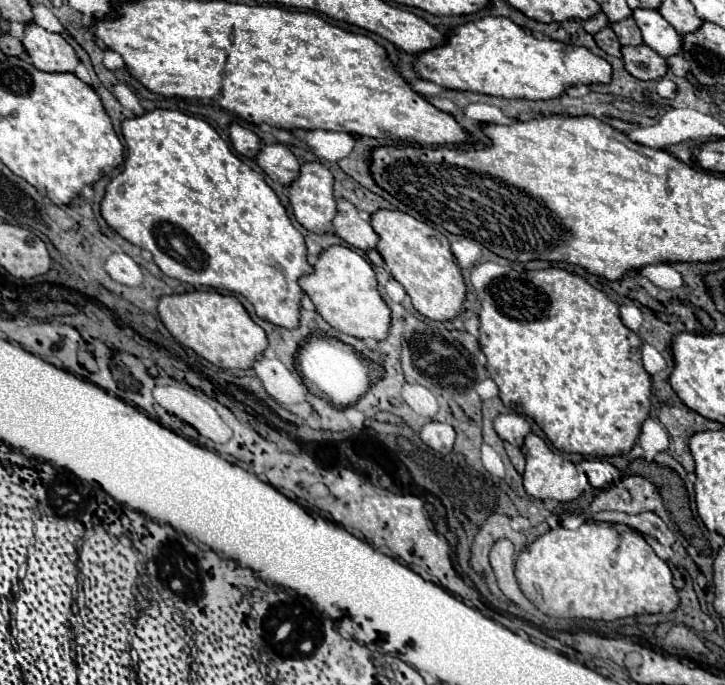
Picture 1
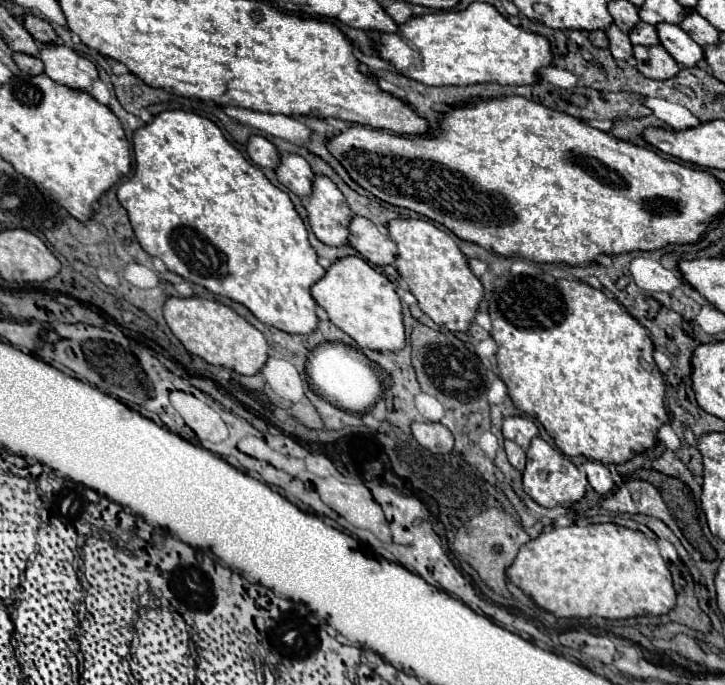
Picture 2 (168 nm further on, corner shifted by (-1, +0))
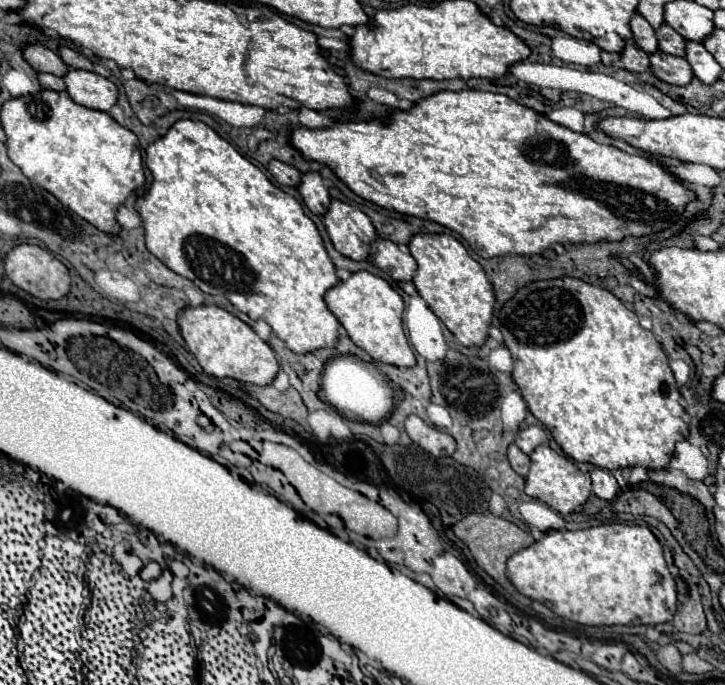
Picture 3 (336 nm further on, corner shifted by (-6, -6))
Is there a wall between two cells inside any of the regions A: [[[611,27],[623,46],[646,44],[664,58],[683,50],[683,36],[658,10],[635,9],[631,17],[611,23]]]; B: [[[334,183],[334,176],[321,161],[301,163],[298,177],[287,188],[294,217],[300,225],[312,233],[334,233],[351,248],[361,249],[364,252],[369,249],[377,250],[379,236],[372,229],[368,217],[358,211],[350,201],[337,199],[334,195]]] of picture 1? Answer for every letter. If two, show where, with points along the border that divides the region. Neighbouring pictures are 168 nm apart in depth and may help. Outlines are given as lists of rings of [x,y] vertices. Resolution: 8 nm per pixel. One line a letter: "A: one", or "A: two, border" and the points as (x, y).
A: two, border (631, 17), (635, 20), (643, 43)
B: two, border (337, 199), (336, 212), (331, 221), (333, 232)

